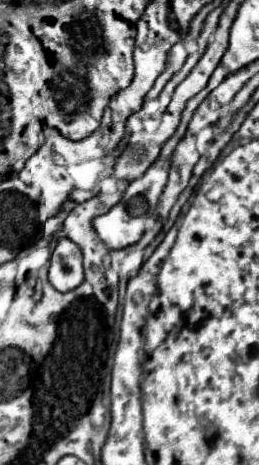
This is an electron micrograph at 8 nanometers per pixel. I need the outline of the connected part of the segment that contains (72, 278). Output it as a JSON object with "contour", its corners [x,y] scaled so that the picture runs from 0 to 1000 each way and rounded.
{"contour":[[[239,512],[201,542],[185,602],[224,628],[270,628],[317,611],[317,542],[309,533]]]}

